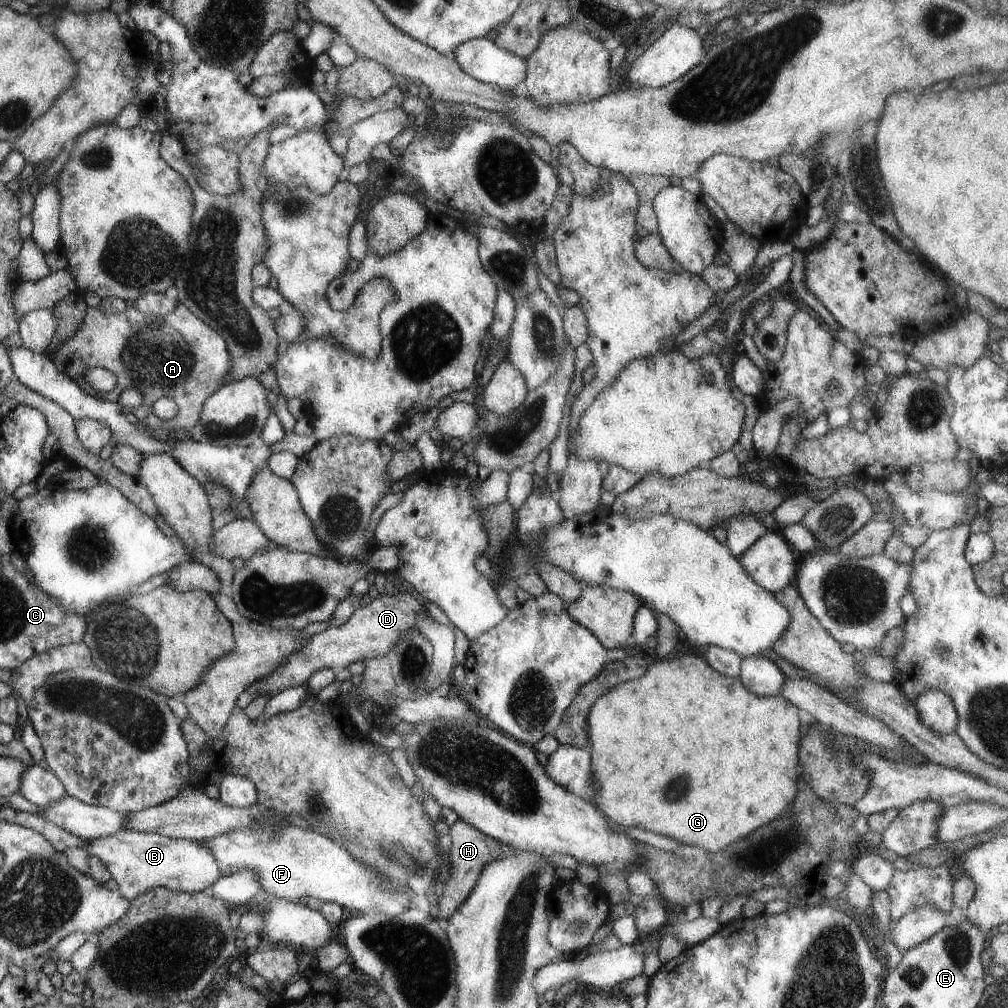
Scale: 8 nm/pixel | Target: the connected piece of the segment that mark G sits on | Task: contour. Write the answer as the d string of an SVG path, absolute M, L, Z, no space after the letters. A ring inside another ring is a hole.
M695 650L693 654L687 654L687 656L673 656L673 658L665 658L665 660L657 660L657 662L652 663L653 664L648 665L647 670L645 670L639 678L628 681L624 680L622 683L616 684L613 688L607 690L605 694L602 694L591 705L589 712L587 712L587 740L589 740L589 758L591 758L591 764L589 764L589 766L591 766L593 784L595 784L595 788L597 788L597 792L591 796L591 803L601 810L602 815L606 818L606 820L615 822L616 824L619 824L619 826L633 826L635 828L649 830L650 832L653 832L653 834L673 838L673 840L679 844L698 846L707 852L717 852L717 850L725 848L727 844L731 844L731 842L735 842L735 840L739 840L739 838L747 836L747 834L749 834L749 832L753 832L755 828L759 828L759 826L763 826L767 824L767 822L775 820L775 818L781 818L781 816L787 812L787 808L791 806L791 802L793 802L793 798L795 798L795 792L797 792L797 784L795 784L795 780L799 777L797 750L800 745L799 726L801 726L799 716L797 715L799 714L797 711L798 708L795 708L790 702L787 702L787 700L785 700L785 698L781 695L755 696L755 694L751 694L749 690L745 690L745 688L743 688L738 677L725 676L724 674L715 672L715 670L713 670L703 660L701 653L697 650Z

